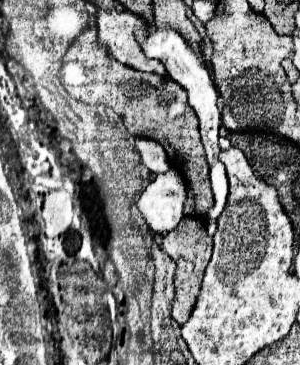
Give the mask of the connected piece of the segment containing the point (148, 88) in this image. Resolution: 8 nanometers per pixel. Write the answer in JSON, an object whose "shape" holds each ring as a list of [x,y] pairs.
{"shape":[[[86,28],[72,42],[64,56],[60,80],[72,98],[92,106],[110,106],[124,118],[124,126],[132,136],[158,140],[166,148],[170,164],[184,172],[188,188],[194,194],[192,216],[202,218],[212,208],[214,194],[210,186],[210,168],[200,138],[200,122],[194,108],[188,106],[188,94],[180,84],[176,84],[172,78],[154,72],[138,72],[116,62],[112,56],[108,56],[104,46],[96,42],[96,28]]]}

